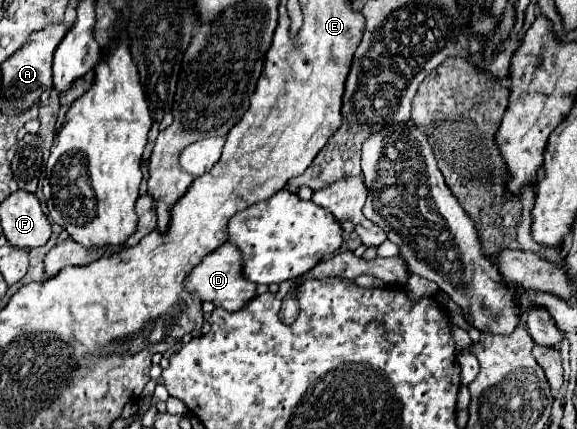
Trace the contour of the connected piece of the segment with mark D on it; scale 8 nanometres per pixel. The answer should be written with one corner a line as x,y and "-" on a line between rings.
225,243
211,255
207,255
203,263
193,269
193,273
185,281
185,287
199,293
203,301
211,301
215,307
223,307
227,311
239,311
239,307
245,307
245,303
249,303
249,299
257,295
257,285
249,283
249,279
241,275
241,251
237,251
237,247
233,247
231,243

